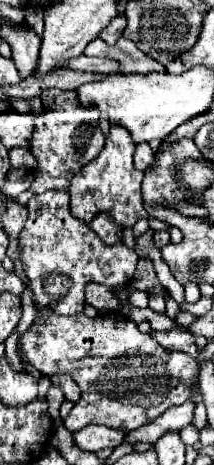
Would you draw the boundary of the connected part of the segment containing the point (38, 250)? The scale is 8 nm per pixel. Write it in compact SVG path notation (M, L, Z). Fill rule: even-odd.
M47 190L39 196L33 196L27 204L27 210L29 210L27 224L19 236L19 258L29 278L29 286L33 290L33 300L37 308L49 306L59 314L75 314L83 310L83 304L85 304L83 288L87 282L99 282L107 288L129 284L139 260L133 254L133 250L129 250L125 244L107 246L95 232L91 232L87 224L71 216L67 204L69 204L67 192ZM69 280L71 280L71 286L69 286ZM43 290L47 290L53 298L49 298L49 294Z

